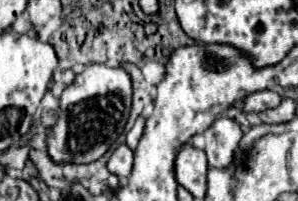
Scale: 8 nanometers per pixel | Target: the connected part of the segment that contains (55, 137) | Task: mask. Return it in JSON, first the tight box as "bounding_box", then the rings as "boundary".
{"bounding_box":[47,64,131,164],"boundary":[[[89,64],[81,74],[75,76],[73,84],[65,88],[59,100],[61,116],[47,130],[47,152],[55,164],[91,164],[99,160],[119,138],[119,126],[127,124],[131,112],[131,80],[123,68],[107,68],[103,64]]]}

